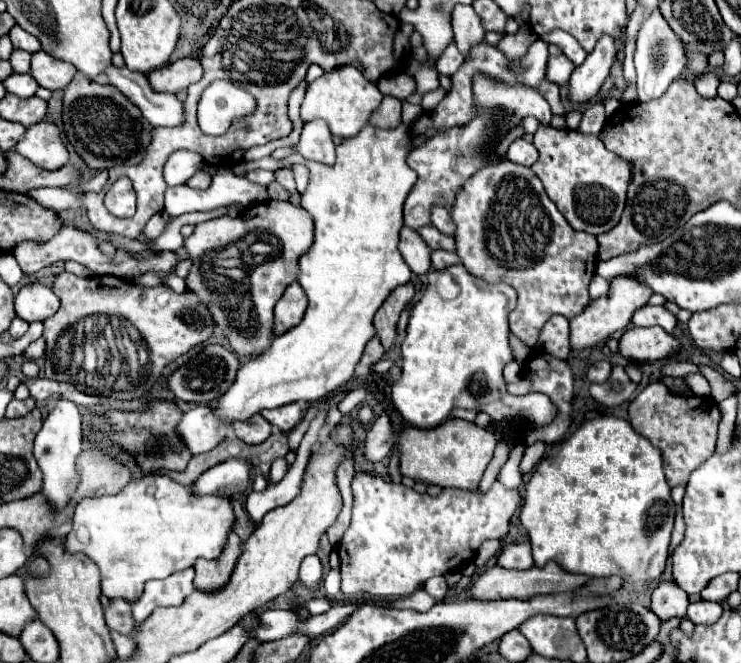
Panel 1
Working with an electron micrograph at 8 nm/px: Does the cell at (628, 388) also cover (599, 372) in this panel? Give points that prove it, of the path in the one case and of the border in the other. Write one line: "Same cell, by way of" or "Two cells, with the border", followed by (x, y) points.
Two cells, with the border (591, 384), (605, 383), (605, 381), (609, 379), (609, 377), (611, 376), (614, 367)

